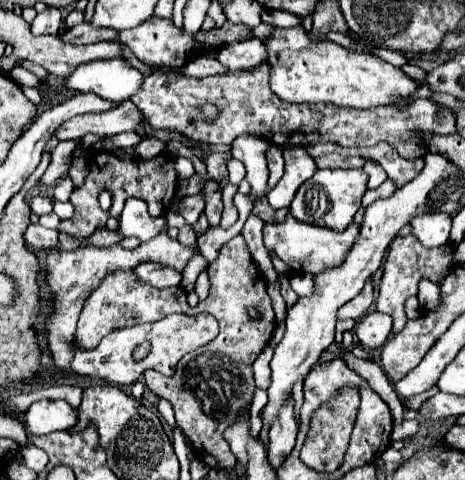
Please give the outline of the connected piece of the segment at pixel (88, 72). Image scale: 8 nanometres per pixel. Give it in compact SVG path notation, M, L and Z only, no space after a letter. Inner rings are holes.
M123 59L91 61L77 67L61 85L67 91L95 93L107 101L125 101L141 91L145 75Z

